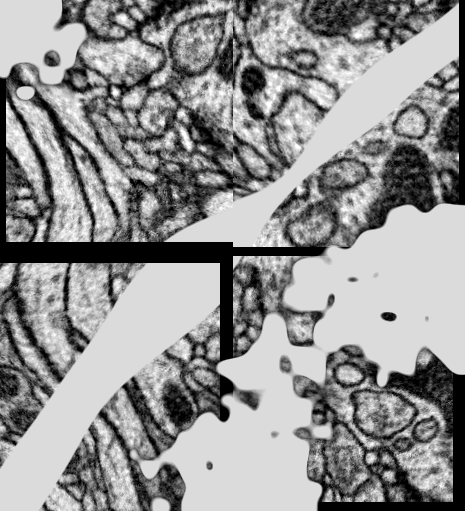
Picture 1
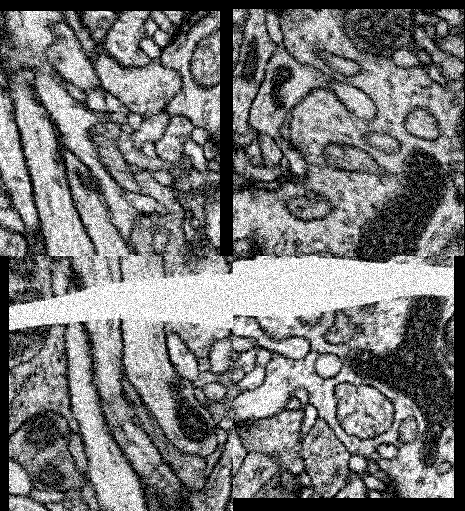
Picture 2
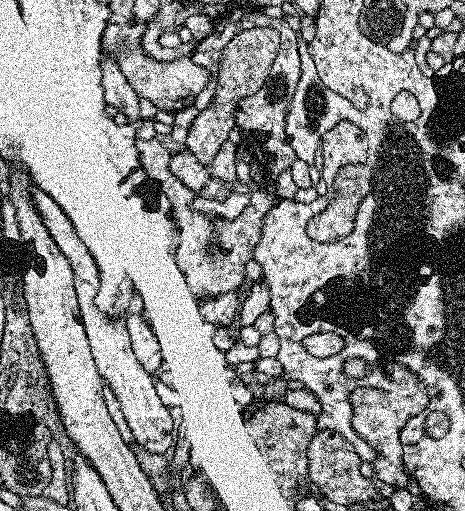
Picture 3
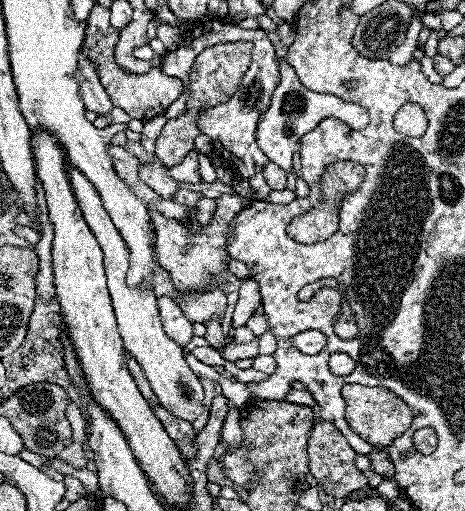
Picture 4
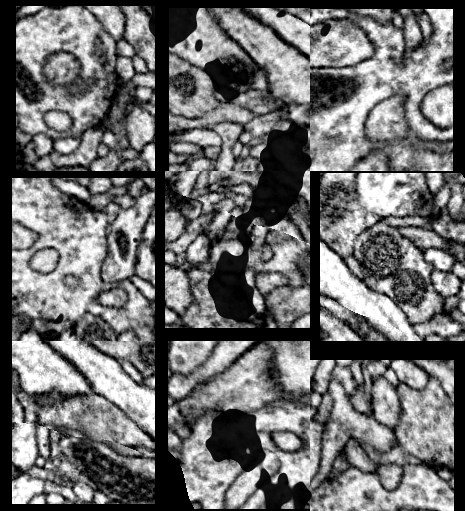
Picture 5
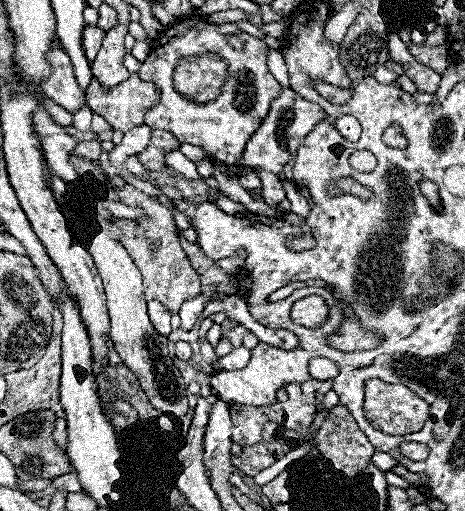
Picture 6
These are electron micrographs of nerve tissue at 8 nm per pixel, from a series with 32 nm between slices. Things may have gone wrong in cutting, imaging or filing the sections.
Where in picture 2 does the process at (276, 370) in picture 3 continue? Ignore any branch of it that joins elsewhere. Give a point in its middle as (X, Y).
(256, 377)

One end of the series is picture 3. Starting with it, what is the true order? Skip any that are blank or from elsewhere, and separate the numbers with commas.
3, 4, 1, 2, 6, 5

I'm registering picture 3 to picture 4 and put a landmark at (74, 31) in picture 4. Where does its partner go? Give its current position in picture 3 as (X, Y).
(94, 19)

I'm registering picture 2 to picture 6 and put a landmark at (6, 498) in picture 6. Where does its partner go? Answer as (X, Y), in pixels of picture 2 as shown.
(25, 509)

